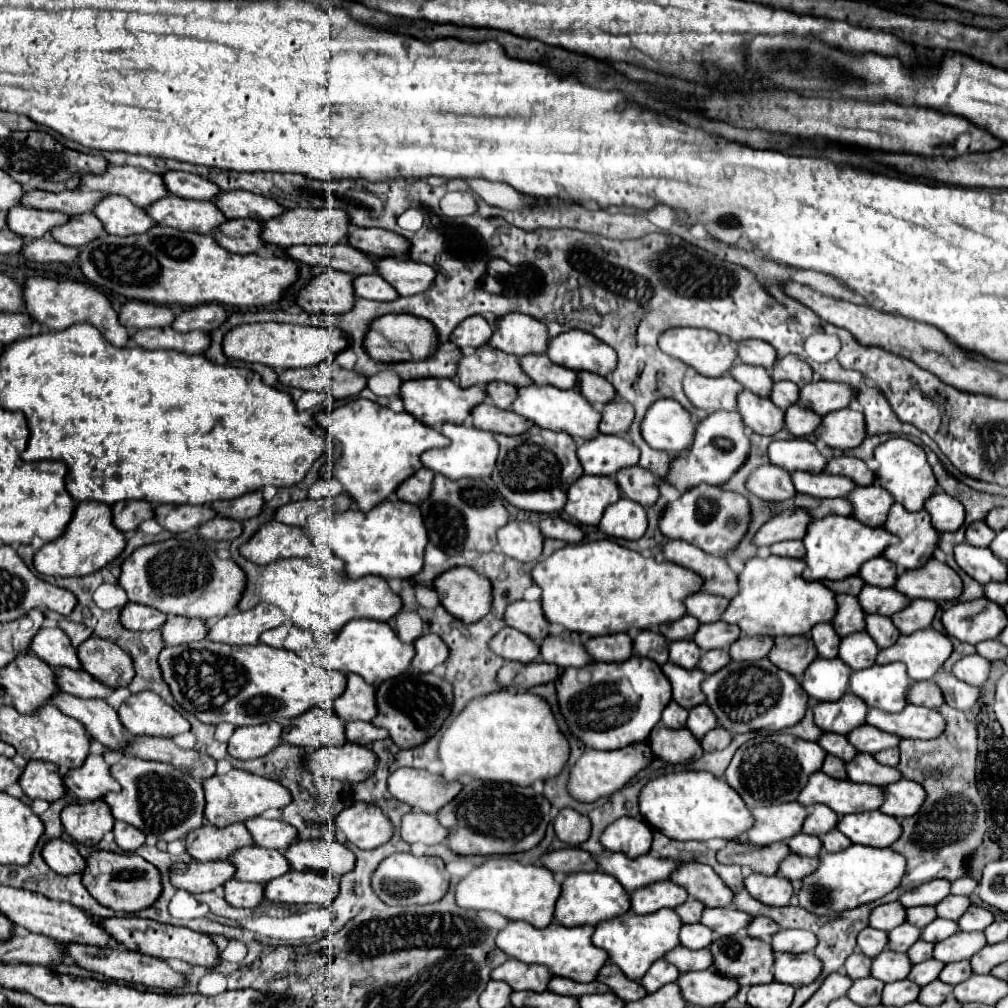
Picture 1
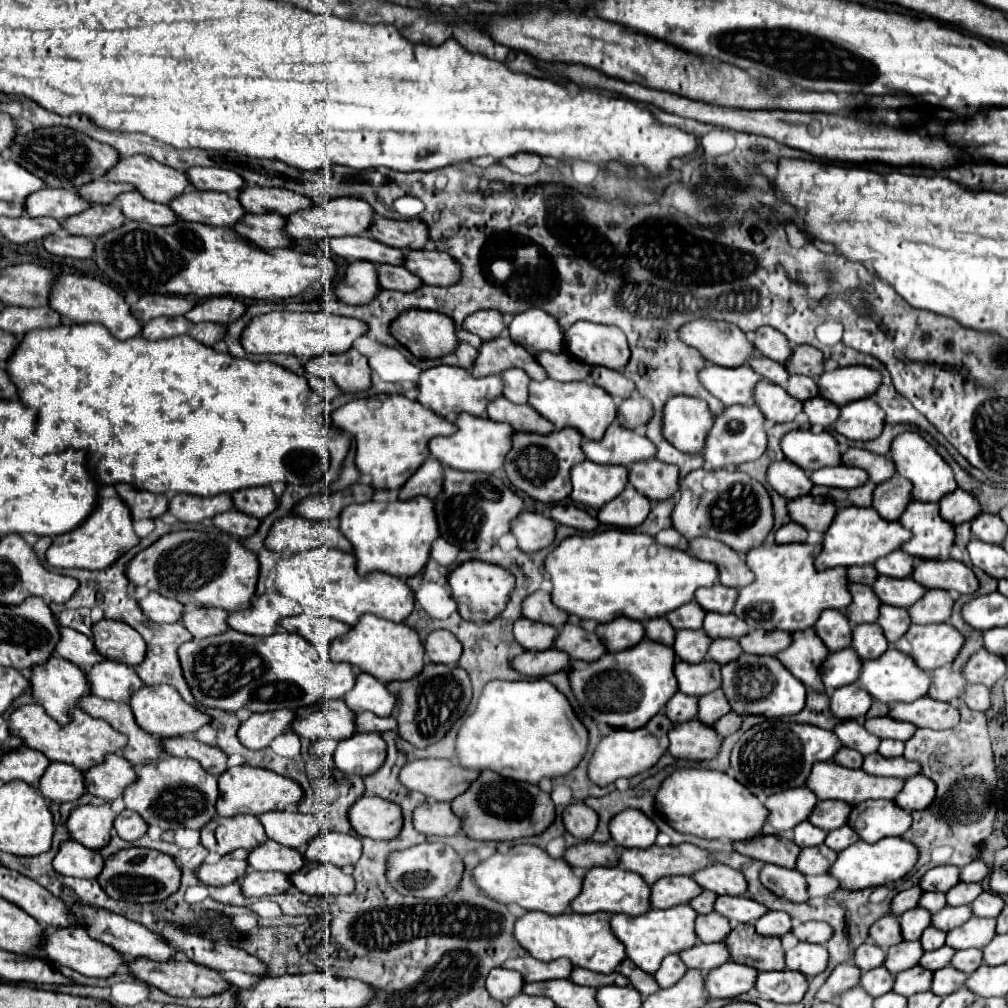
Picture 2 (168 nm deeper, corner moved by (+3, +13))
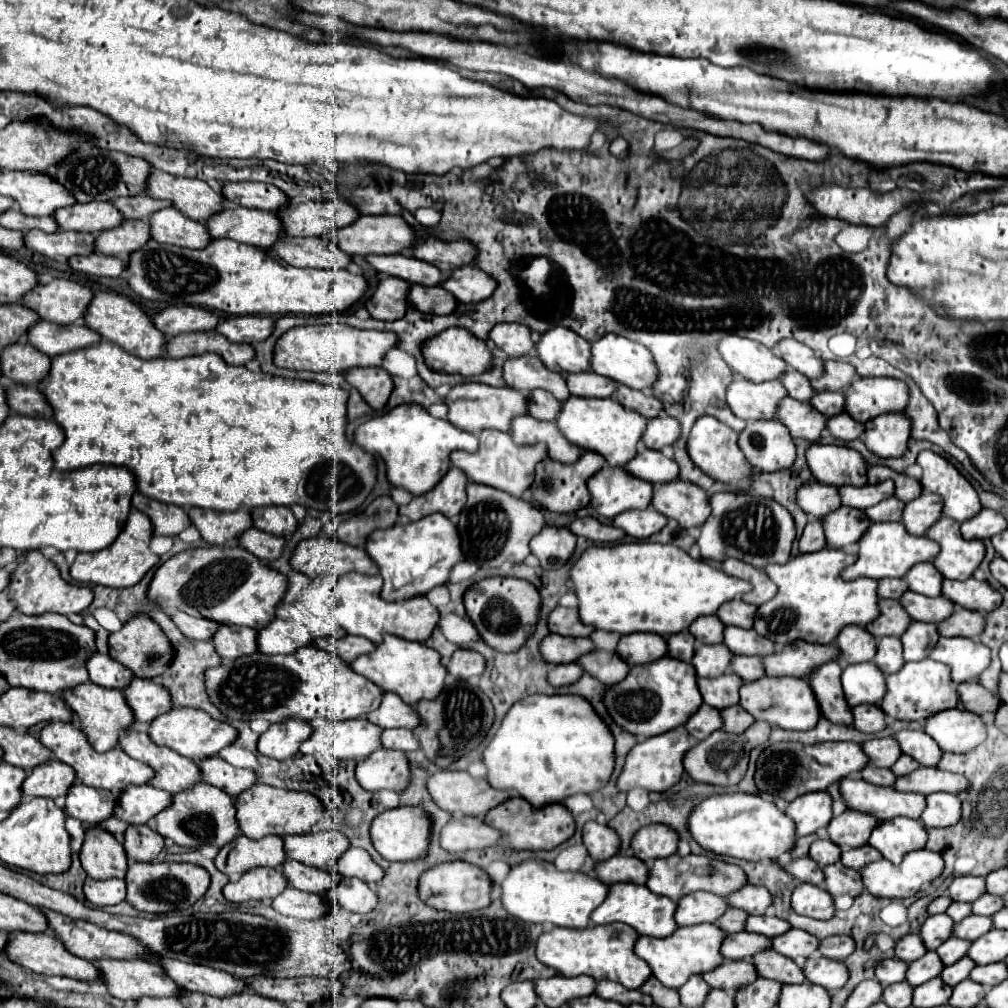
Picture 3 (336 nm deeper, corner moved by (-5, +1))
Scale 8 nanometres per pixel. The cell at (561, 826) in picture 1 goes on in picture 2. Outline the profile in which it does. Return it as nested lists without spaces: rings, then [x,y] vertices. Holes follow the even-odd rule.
[[[573,802],[563,812],[563,824],[567,832],[579,840],[589,840],[597,830],[597,822],[599,822],[597,812],[583,802]]]

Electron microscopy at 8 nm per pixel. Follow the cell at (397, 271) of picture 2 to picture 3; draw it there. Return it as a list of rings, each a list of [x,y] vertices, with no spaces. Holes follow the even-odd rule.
[[[409,286],[407,298],[413,308],[425,314],[449,314],[457,306],[457,300],[439,286]]]

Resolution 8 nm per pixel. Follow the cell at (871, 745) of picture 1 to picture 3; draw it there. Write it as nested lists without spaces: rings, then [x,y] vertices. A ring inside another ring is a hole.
[[[901,730],[901,732],[893,734],[893,738],[901,746],[901,752],[903,754],[909,754],[917,762],[921,762],[923,766],[935,766],[939,762],[939,758],[941,758],[941,748],[925,732]]]

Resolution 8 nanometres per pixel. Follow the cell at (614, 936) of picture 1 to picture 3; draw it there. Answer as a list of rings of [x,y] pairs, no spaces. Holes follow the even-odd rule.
[[[697,924],[697,926],[683,926],[677,928],[667,938],[651,938],[651,936],[639,936],[635,942],[635,954],[643,958],[653,976],[667,988],[679,988],[687,982],[693,974],[703,974],[707,970],[713,970],[723,962],[723,956],[719,954],[719,946],[723,940],[723,930],[715,924]]]

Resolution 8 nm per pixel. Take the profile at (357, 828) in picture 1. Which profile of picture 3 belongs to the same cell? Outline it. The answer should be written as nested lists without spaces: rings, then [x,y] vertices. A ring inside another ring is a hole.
[[[399,806],[381,812],[371,822],[371,842],[385,860],[415,860],[421,858],[429,846],[431,822],[421,808]]]

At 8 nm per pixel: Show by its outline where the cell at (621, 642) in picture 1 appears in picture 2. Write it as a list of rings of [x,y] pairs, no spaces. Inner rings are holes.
[[[617,618],[609,624],[597,626],[597,636],[607,644],[611,652],[633,648],[637,642],[645,638],[645,626],[631,618]]]

